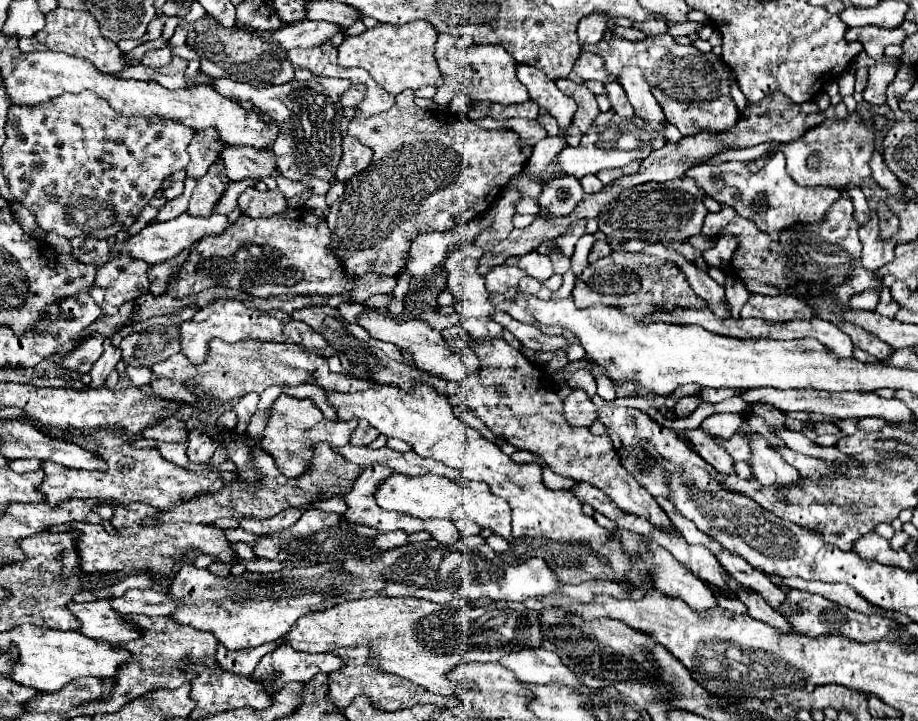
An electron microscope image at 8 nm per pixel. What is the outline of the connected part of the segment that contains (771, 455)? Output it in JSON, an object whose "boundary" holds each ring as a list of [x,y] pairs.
{"boundary":[[[760,435],[750,437],[750,449],[752,449],[752,459],[750,459],[750,469],[754,477],[764,483],[764,485],[786,485],[786,483],[798,483],[802,479],[794,467],[790,467],[780,451]]]}

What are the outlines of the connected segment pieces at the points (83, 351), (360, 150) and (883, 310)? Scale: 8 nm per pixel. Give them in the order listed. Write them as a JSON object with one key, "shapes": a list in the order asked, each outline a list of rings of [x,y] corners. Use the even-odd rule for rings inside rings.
{"shapes":[[[[94,335],[80,341],[70,353],[60,357],[56,365],[62,369],[78,371],[78,373],[90,373],[92,365],[98,361],[98,355],[102,353],[102,339],[104,339],[102,335]]],[[[346,135],[342,139],[342,159],[340,159],[340,165],[336,171],[336,179],[344,183],[346,179],[356,175],[358,171],[366,169],[370,165],[370,159],[372,159],[370,147],[362,145],[356,137]]],[[[884,287],[884,289],[882,289],[880,303],[878,303],[876,311],[878,311],[880,315],[884,315],[884,317],[894,319],[894,317],[896,317],[896,313],[898,313],[898,309],[900,309],[900,305],[898,305],[898,303],[894,301],[894,297],[890,295],[890,289],[888,289],[888,287]]]]}

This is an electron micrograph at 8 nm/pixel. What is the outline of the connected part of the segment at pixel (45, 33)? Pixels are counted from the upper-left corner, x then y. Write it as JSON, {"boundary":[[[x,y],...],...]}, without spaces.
{"boundary":[[[58,7],[56,11],[50,11],[46,15],[46,25],[42,31],[38,31],[38,35],[34,35],[40,43],[44,43],[50,51],[60,51],[60,53],[66,53],[66,55],[76,55],[76,57],[82,57],[82,59],[88,59],[94,63],[94,67],[106,75],[114,75],[118,77],[118,73],[128,67],[128,57],[124,51],[118,49],[116,43],[112,41],[106,41],[102,35],[100,35],[100,27],[98,27],[98,21],[88,15],[86,11],[70,11],[70,9],[62,9]]]}

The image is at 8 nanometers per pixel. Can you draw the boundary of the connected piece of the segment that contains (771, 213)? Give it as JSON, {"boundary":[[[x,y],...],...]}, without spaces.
{"boundary":[[[774,155],[764,169],[758,173],[750,173],[746,169],[746,163],[722,163],[722,165],[696,165],[692,167],[686,177],[692,177],[698,181],[698,185],[708,191],[712,199],[716,199],[722,205],[728,205],[736,209],[740,217],[752,219],[758,227],[758,231],[768,233],[774,241],[778,235],[798,223],[818,223],[826,217],[832,203],[840,199],[842,191],[838,187],[800,187],[796,185],[790,175],[786,173],[784,155]]]}

